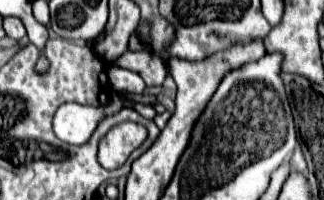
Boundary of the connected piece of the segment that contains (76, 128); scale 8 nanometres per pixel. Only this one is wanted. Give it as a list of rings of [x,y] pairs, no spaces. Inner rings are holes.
[[[118,95],[110,99],[108,107],[88,107],[78,103],[66,103],[61,105],[54,115],[53,131],[62,142],[82,145],[90,139],[98,121],[104,115],[112,115],[114,111],[120,111],[120,109],[122,109],[122,103]]]

